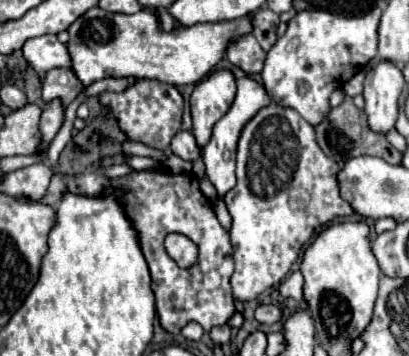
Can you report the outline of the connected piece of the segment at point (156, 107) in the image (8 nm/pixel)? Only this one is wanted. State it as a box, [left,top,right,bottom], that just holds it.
[99,80,183,150]

